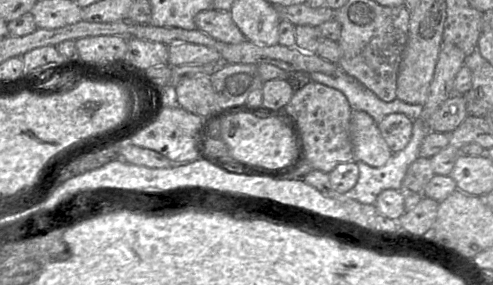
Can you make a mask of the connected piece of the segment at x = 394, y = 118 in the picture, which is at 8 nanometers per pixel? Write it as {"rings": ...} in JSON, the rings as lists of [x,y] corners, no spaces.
{"rings":[[[391,113],[384,117],[378,127],[390,150],[397,153],[411,140],[414,120],[403,113]]]}

